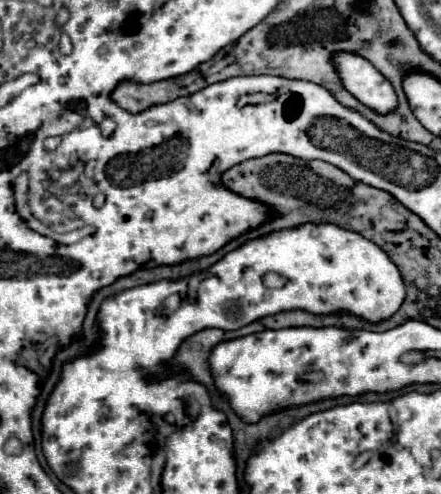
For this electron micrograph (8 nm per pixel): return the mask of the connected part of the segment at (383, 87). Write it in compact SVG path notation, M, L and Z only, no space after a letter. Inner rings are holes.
M333 52L331 56L341 84L365 106L387 114L395 110L397 96L389 80L385 80L369 60L351 52Z

